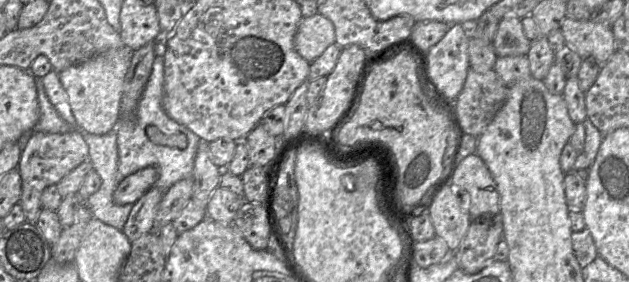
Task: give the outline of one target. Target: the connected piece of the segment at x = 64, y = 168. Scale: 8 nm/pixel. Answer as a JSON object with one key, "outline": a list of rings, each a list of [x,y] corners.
{"outline":[[[77,129],[62,134],[36,132],[28,140],[21,152],[18,171],[21,176],[21,198],[19,204],[24,210],[26,221],[37,222],[41,207],[43,190],[56,185],[83,161],[88,159],[88,146]]]}

